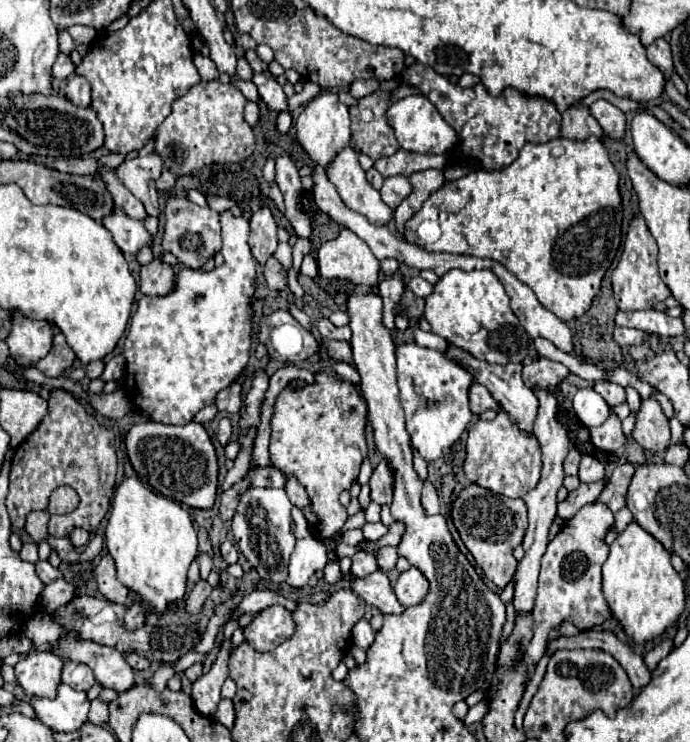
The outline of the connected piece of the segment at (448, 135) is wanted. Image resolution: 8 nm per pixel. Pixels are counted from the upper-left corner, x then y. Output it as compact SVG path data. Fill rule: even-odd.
M409 95L405 99L395 101L387 109L387 123L393 127L395 137L401 145L401 149L411 151L411 153L431 153L439 155L449 151L457 143L457 133L451 129L451 125L439 115L435 105L423 97L423 95Z

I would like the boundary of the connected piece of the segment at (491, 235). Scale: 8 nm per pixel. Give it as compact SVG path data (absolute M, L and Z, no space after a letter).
M553 139L549 143L527 143L519 157L503 171L471 171L457 181L447 181L435 191L405 225L405 239L427 251L489 257L507 267L521 283L527 283L539 303L561 321L573 321L591 307L605 271L619 245L623 225L623 203L619 193L619 171L613 167L607 147L597 139L585 141Z

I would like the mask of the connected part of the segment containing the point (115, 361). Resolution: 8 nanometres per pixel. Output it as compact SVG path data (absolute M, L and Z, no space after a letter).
M115 355L107 365L105 365L105 371L101 375L103 381L109 381L109 379L121 379L125 373L125 359L123 355Z

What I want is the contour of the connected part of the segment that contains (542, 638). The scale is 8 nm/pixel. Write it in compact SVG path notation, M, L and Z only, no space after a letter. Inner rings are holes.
M593 501L587 507L581 507L559 531L559 535L547 545L547 551L541 561L539 573L539 589L535 597L533 617L535 629L533 639L527 645L527 665L529 677L533 673L535 663L543 657L543 649L547 647L547 633L551 627L571 621L577 629L597 629L607 619L611 619L611 609L605 601L601 587L601 567L609 555L609 545L605 543L605 533L613 527L613 513L603 503Z

